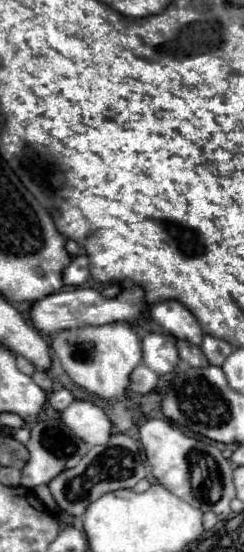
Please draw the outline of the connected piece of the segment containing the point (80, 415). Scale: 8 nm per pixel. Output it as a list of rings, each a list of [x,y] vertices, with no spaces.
[[[72,401],[62,411],[62,423],[74,433],[78,433],[78,437],[82,437],[82,441],[86,441],[90,447],[108,443],[112,435],[110,419],[98,405],[90,401]]]

